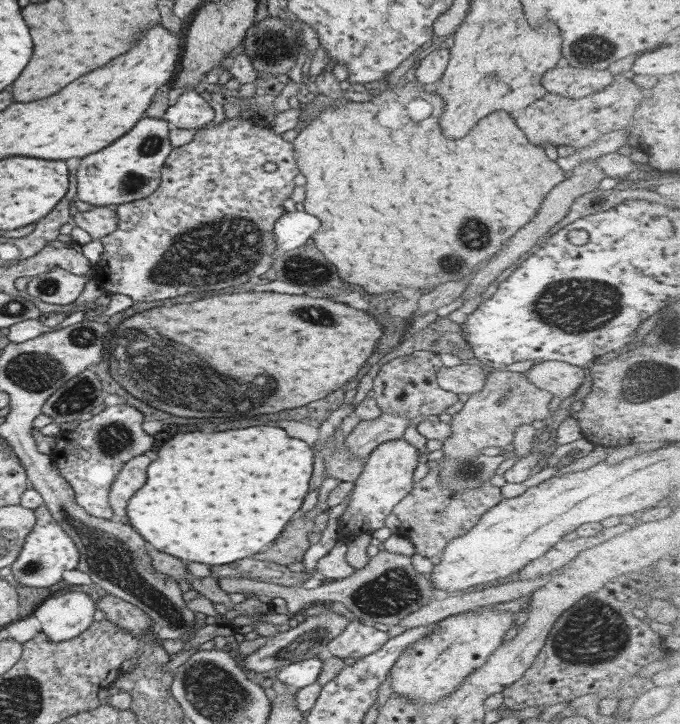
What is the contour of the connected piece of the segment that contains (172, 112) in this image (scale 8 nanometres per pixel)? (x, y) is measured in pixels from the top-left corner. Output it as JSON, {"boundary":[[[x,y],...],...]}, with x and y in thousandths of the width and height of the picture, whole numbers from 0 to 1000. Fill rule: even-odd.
{"boundary":[[[291,126],[266,130],[253,146],[243,151],[238,166],[247,173],[247,180],[293,180],[307,171],[316,157],[316,151],[291,133]]]}

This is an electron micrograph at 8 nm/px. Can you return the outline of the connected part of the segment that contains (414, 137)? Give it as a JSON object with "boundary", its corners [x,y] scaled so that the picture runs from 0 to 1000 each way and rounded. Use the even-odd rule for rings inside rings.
{"boundary":[[[593,112],[593,119],[587,119],[587,122],[566,120],[565,123],[559,115],[556,123],[560,123],[560,127],[554,133],[549,133],[543,141],[506,138],[501,146],[482,149],[488,155],[499,155],[499,157],[481,157],[475,152],[463,160],[460,159],[443,173],[429,195],[429,209],[434,217],[434,227],[438,229],[437,235],[449,246],[449,275],[444,278],[446,290],[451,296],[463,298],[472,307],[472,315],[459,323],[457,331],[460,331],[466,345],[490,367],[496,367],[496,381],[504,390],[525,392],[525,395],[531,395],[534,401],[540,401],[546,406],[584,403],[584,401],[601,398],[601,395],[610,395],[616,401],[622,401],[628,395],[640,395],[640,392],[649,392],[649,390],[657,390],[657,387],[675,387],[675,384],[687,381],[693,376],[693,370],[699,370],[707,359],[713,359],[719,351],[725,351],[728,343],[740,331],[746,331],[751,323],[760,320],[760,315],[766,315],[769,309],[775,309],[784,301],[784,296],[788,294],[796,276],[804,269],[804,265],[829,247],[829,235],[825,235],[816,222],[807,221],[794,202],[781,199],[772,191],[772,185],[754,171],[754,166],[743,155],[722,155],[722,157],[713,160],[713,166],[704,166],[681,191],[660,193],[660,191],[651,188],[651,182],[646,180],[646,171],[643,171],[643,163],[646,163],[646,157],[651,152],[651,138],[643,130],[622,127],[618,116],[612,112]],[[619,138],[628,144],[628,149],[625,149],[628,155],[622,152],[622,144],[616,149],[619,157],[625,157],[625,160],[619,160],[613,155],[613,149],[607,146],[610,141],[619,141]]]}

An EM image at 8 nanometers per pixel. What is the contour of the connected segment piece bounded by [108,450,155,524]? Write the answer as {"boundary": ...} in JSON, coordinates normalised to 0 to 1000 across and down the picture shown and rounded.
{"boundary":[[[216,622],[207,630],[197,630],[187,635],[171,655],[159,680],[159,698],[165,710],[175,713],[181,724],[188,724],[185,711],[187,691],[213,669],[213,646],[228,635],[228,624]]]}

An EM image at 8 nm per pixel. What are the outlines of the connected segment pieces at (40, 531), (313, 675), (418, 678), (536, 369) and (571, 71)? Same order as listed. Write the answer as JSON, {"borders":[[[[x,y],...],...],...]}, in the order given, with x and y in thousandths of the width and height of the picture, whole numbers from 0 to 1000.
{"borders":[[[[65,696],[51,700],[51,724],[31,754],[25,772],[13,782],[15,793],[21,801],[32,808],[63,812],[75,809],[91,801],[90,791],[94,787],[113,786],[116,778],[116,762],[110,751],[93,735]]],[[[471,905],[419,917],[407,930],[407,939],[416,946],[440,952],[465,941],[474,921]]],[[[722,837],[707,840],[712,845],[706,848],[696,843],[662,849],[637,862],[631,876],[594,895],[572,925],[576,959],[584,964],[624,974],[641,971],[669,956],[684,934],[690,934],[699,921],[710,917],[738,888],[743,873],[757,866],[757,847],[722,845],[721,840]]],[[[822,499],[785,501],[771,518],[790,536],[819,547],[822,552],[840,547],[857,528],[857,508]]],[[[810,94],[799,102],[796,120],[806,130],[837,137],[853,137],[875,130],[899,116],[893,97],[851,97],[851,94]]]]}

